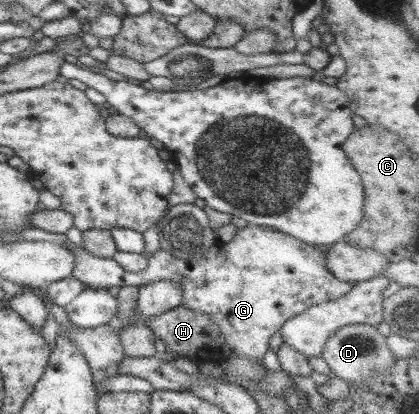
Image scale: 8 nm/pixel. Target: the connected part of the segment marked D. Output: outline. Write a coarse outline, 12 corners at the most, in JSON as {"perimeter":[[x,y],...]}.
{"perimeter":[[344,325],[320,357],[338,378],[361,383],[396,360],[372,325]]}

